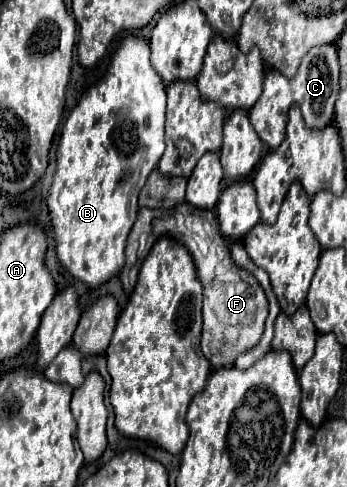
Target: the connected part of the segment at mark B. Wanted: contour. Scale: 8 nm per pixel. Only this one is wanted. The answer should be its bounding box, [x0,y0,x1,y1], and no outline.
[48,36,166,286]

